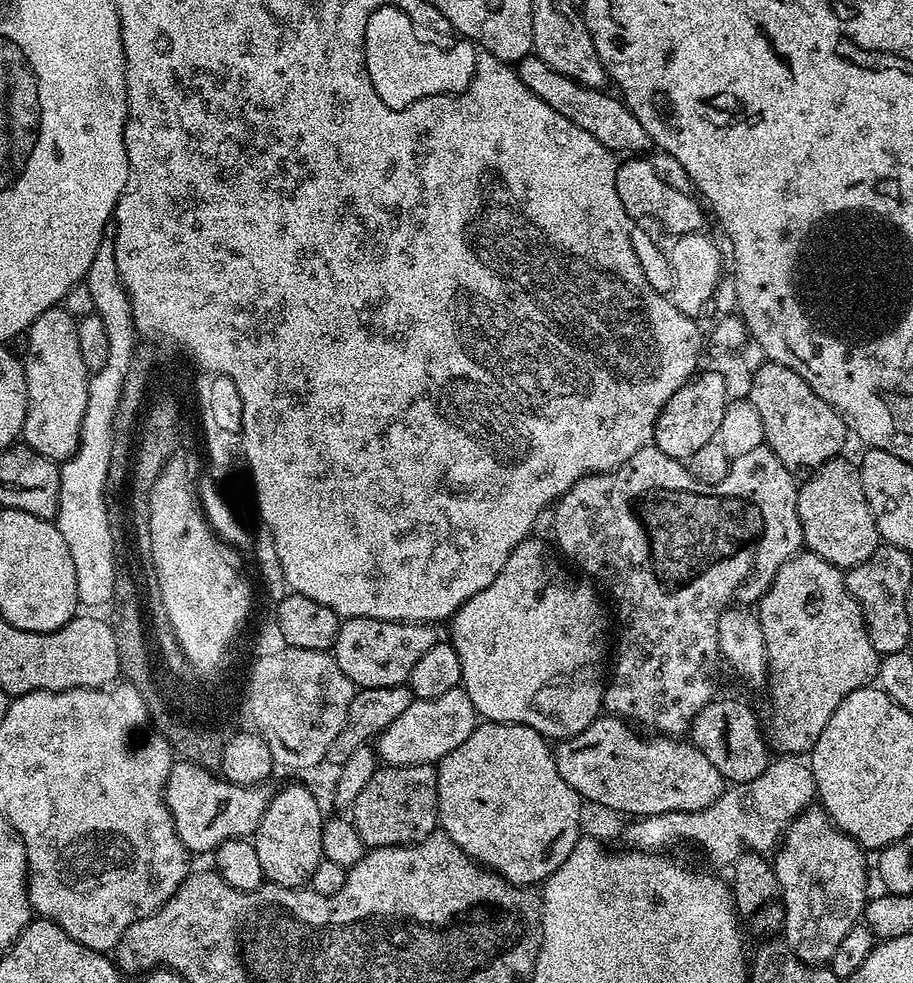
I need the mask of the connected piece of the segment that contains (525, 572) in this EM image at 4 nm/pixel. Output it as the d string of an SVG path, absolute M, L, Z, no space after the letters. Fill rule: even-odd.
M529 538L523 540L510 553L506 558L506 566L502 566L498 578L494 578L494 582L490 582L490 586L486 586L486 590L474 594L474 598L466 601L452 615L450 621L450 627L452 627L450 642L454 646L454 650L458 650L458 662L462 662L462 687L466 694L470 694L470 702L474 702L477 717L483 718L485 721L493 720L503 724L530 726L534 730L538 730L538 734L542 734L549 741L559 742L567 740L568 737L578 734L582 730L586 730L586 726L590 726L590 722L594 722L597 716L601 715L604 708L604 689L606 687L604 651L607 648L609 651L610 648L610 636L609 640L607 636L610 612L606 604L606 609L604 609L603 602L596 597L597 589L587 579L579 578L580 580L575 580L574 577L568 576L567 570L569 571L569 569L559 559L556 559L557 561L548 560L547 554L544 553L543 543L545 543L543 539Z

